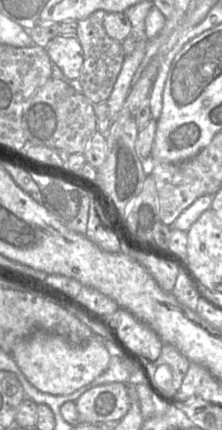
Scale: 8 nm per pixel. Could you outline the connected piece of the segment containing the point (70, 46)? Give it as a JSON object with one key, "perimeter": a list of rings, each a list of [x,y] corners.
{"perimeter":[[[57,36],[46,46],[52,61],[69,79],[78,79],[84,57],[82,46],[76,36]]]}

